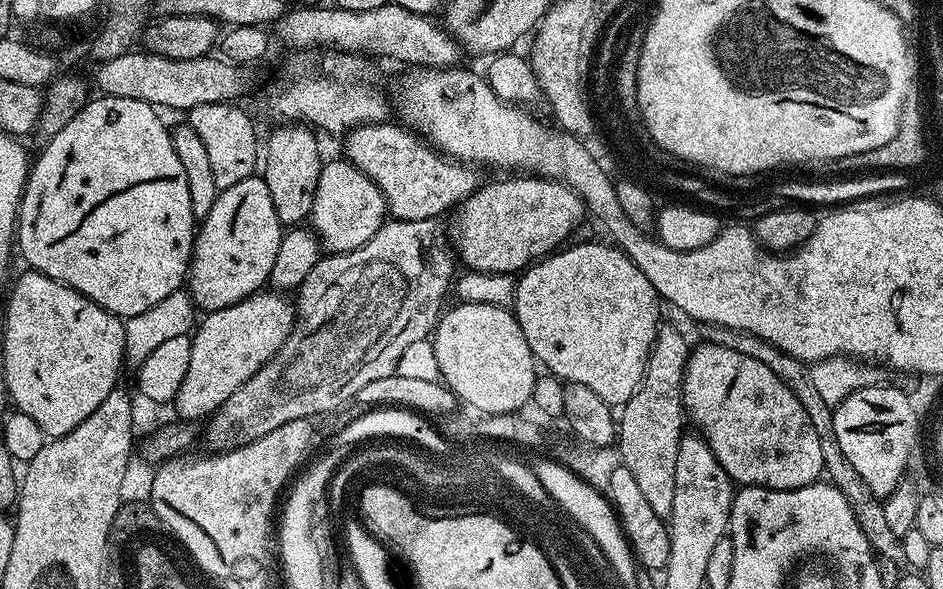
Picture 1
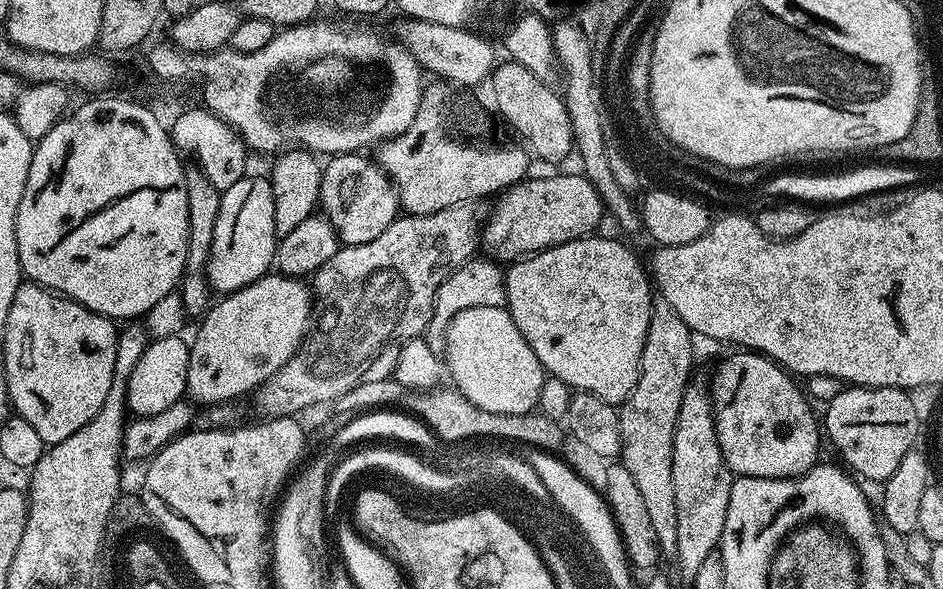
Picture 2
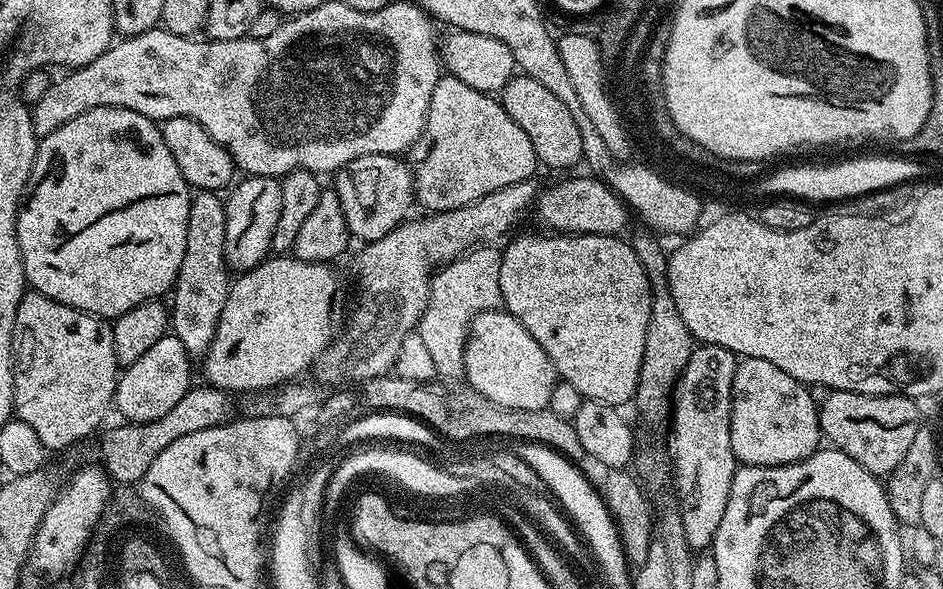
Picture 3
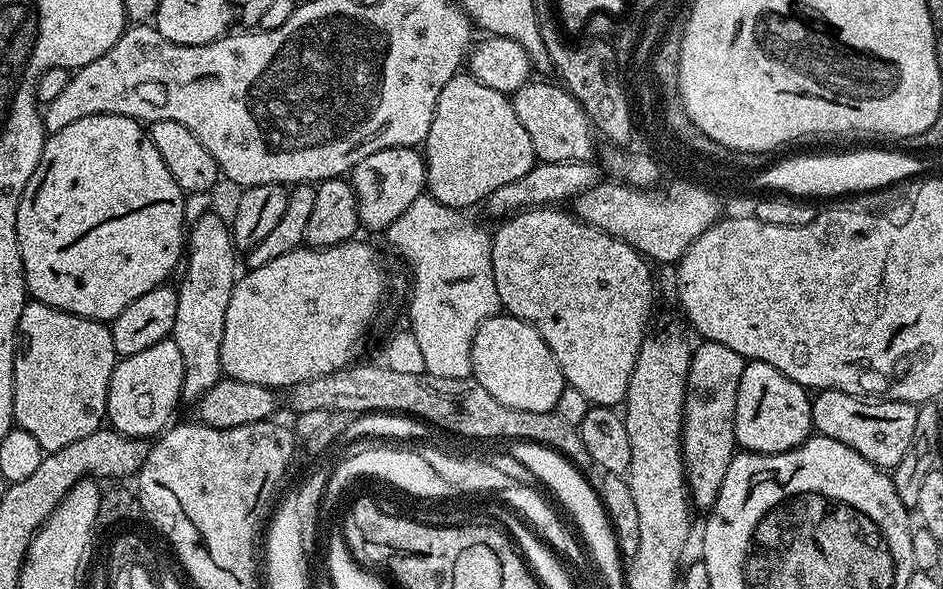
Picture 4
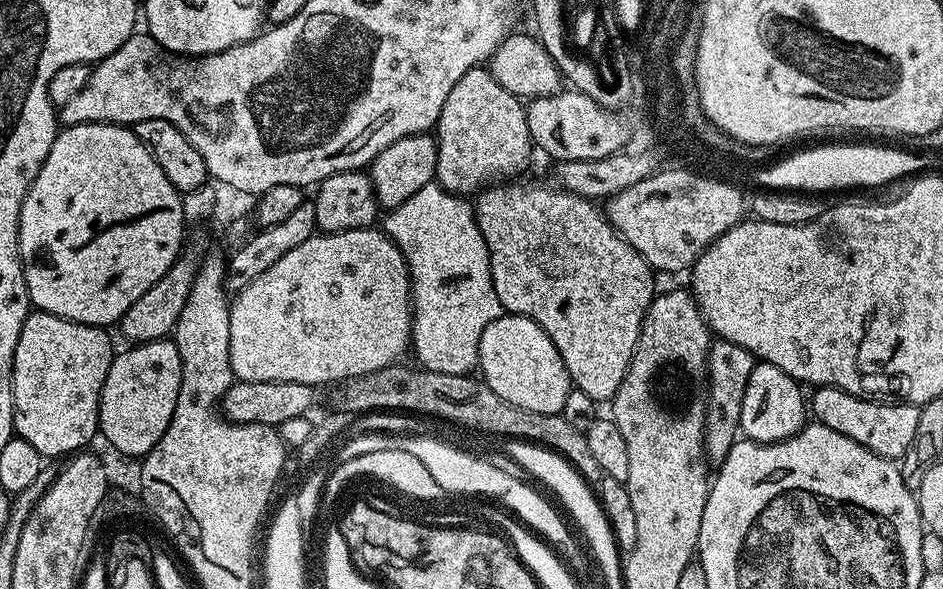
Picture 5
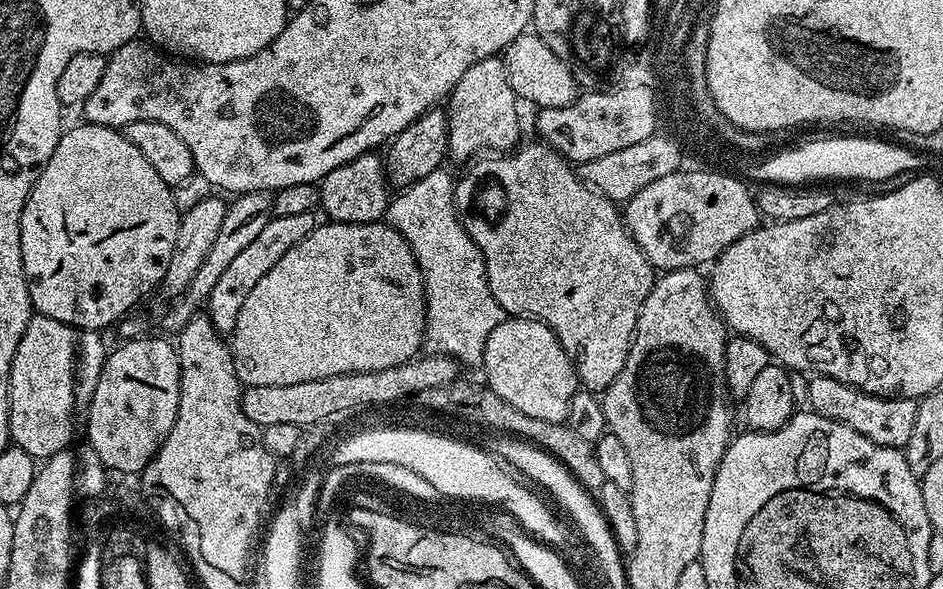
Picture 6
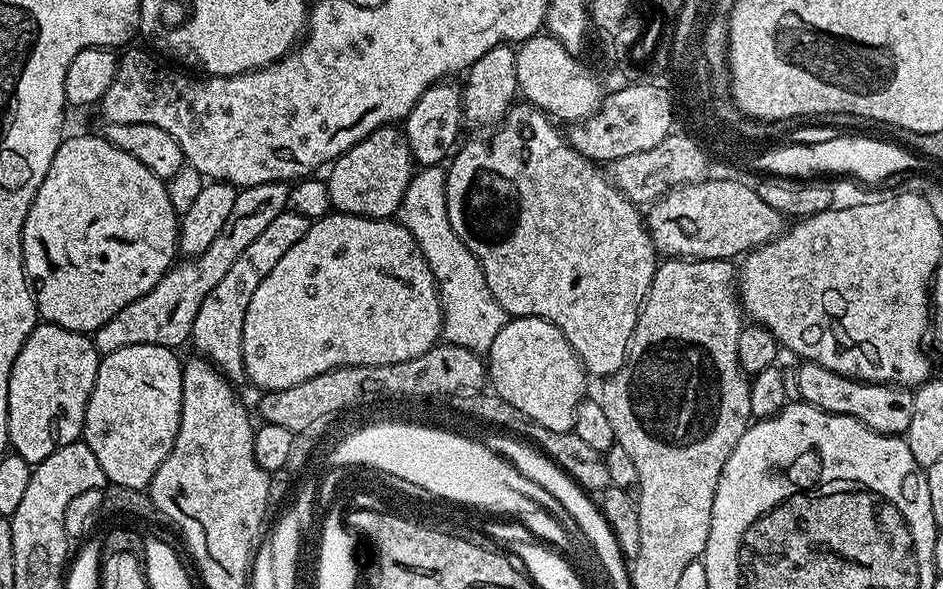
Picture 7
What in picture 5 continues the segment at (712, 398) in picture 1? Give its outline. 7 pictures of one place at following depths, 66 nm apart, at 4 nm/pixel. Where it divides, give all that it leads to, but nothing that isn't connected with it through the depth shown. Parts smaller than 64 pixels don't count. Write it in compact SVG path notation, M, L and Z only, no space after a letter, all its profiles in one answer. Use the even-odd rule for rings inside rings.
M757 362L754 366L754 370L750 374L750 380L746 382L746 394L742 394L742 414L740 415L740 432L743 433L747 439L754 441L756 444L779 444L782 440L788 440L794 433L800 431L806 423L806 392L805 389L794 379L790 374L786 374L782 370L778 370L778 366L773 364L765 364L763 362Z

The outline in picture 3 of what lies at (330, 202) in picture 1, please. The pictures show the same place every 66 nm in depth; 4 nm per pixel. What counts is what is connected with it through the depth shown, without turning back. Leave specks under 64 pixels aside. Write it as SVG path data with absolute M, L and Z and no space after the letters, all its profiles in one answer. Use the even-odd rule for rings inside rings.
M366 154L362 158L354 158L354 162L350 162L335 173L334 180L336 180L334 190L340 199L342 212L346 214L346 226L349 233L355 239L357 236L360 242L371 242L390 234L390 230L394 230L409 219L411 212L408 211L411 210L412 204L414 208L414 172L410 164L399 155Z

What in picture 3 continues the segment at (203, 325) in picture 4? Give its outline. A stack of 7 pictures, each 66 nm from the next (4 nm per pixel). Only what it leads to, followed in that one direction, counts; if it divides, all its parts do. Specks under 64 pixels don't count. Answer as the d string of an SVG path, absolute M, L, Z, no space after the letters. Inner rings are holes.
M200 190L193 195L190 218L186 226L186 254L178 270L176 287L170 293L171 335L179 338L182 346L186 346L189 356L193 358L204 358L210 350L218 330L218 318L222 318L222 306L226 306L228 297L230 269L228 260L224 256L226 250L226 210L224 206L225 201L217 193Z

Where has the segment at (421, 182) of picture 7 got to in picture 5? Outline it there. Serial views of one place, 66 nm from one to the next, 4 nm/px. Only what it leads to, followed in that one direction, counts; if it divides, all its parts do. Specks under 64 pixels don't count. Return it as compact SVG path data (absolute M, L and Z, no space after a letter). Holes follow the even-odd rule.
M433 182L410 194L402 206L391 209L384 224L382 220L382 231L398 246L412 277L412 352L425 371L459 376L469 375L479 365L482 330L505 315L494 290L486 238L482 238L482 230L476 225L473 205L464 200L467 199L463 195L448 192Z

